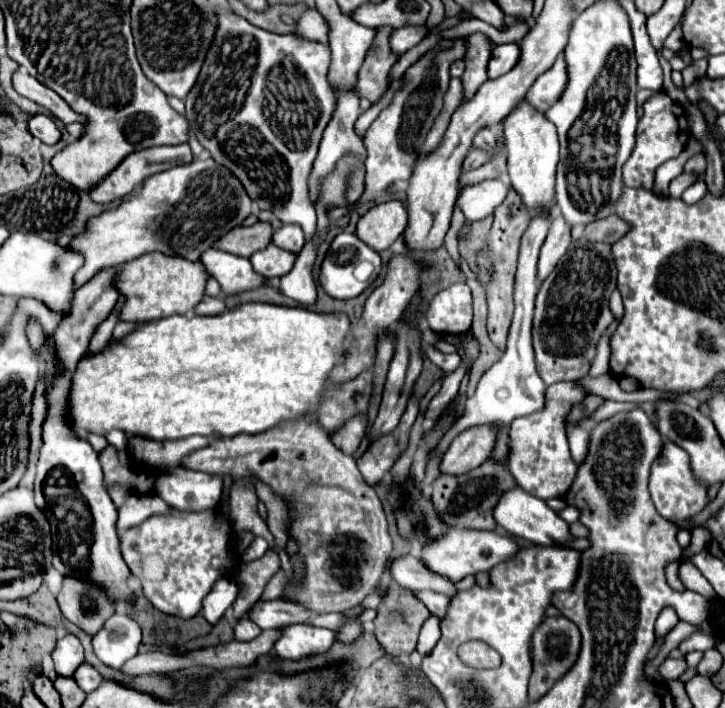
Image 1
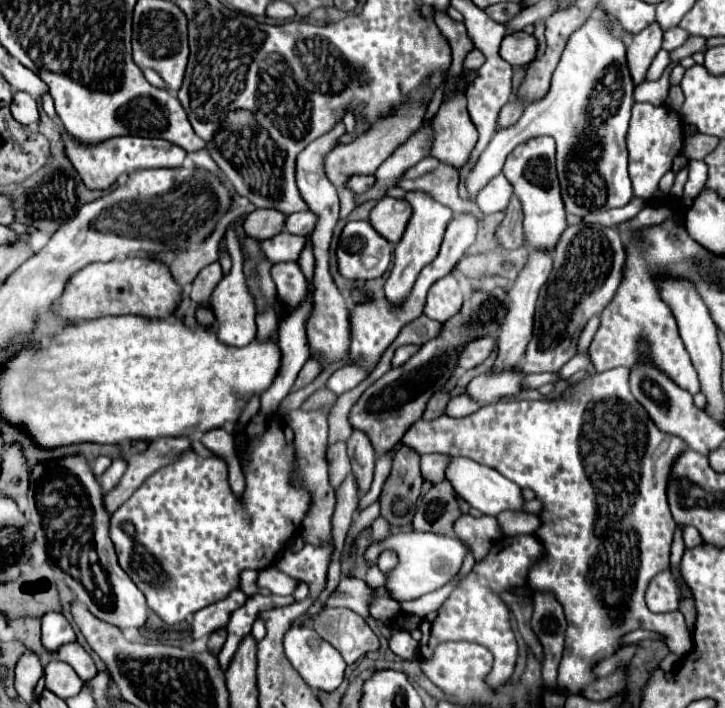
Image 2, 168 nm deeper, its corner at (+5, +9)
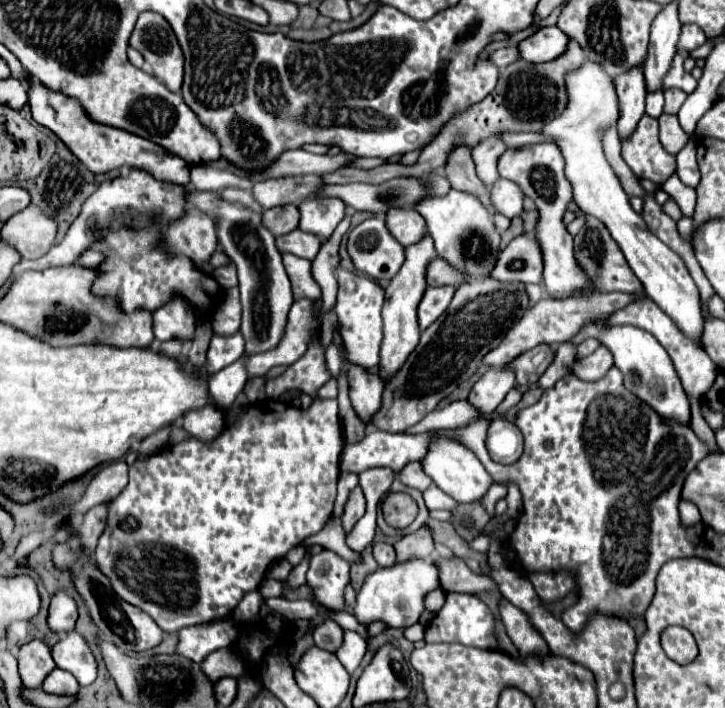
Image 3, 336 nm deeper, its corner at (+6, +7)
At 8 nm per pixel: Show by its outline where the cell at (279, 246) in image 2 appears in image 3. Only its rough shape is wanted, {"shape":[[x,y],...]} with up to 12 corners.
{"shape":[[303,230],[279,236],[279,252],[313,260],[321,238]]}

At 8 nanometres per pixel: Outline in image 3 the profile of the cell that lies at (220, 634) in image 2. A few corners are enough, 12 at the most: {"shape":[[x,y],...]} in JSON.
{"shape":[[233,648],[211,652],[201,672],[215,684],[223,676],[247,674]]}

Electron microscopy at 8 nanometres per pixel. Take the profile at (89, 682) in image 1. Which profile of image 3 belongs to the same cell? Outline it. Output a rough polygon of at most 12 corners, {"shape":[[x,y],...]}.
{"shape":[[71,630],[53,648],[53,660],[81,686],[97,678],[97,660]]}

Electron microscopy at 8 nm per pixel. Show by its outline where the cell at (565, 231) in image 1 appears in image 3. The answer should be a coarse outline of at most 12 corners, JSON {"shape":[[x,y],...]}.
{"shape":[[489,368],[467,400],[489,416],[515,386],[511,370]]}

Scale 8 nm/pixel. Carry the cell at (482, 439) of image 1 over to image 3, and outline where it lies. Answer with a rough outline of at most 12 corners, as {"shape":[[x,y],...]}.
{"shape":[[409,462],[397,476],[405,486],[421,490],[433,484],[419,462]]}

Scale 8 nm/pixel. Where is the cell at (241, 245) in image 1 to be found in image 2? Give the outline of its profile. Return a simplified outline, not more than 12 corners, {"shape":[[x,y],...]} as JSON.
{"shape":[[254,210],[244,232],[254,240],[282,232],[286,216],[278,210]]}

